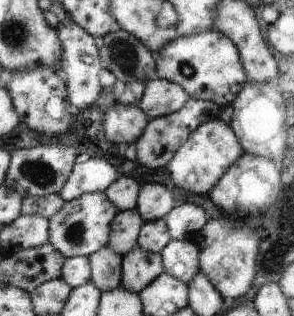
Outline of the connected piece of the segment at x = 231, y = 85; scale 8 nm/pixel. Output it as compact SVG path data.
M211 29L197 35L181 37L163 47L163 50L152 52L152 56L159 78L186 88L192 98L213 101L222 108L234 105L237 95L242 93L247 83L246 71L237 45L221 31Z

